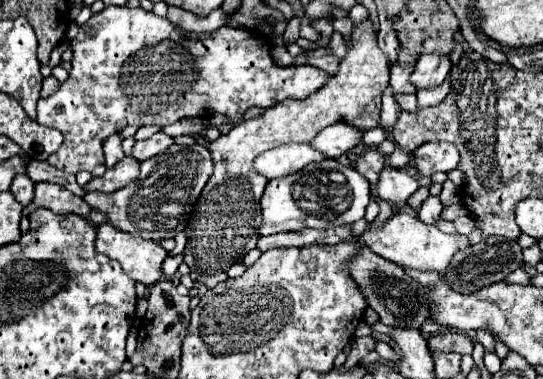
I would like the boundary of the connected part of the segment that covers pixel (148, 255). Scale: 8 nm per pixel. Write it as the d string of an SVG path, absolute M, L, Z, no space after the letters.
M103 222L99 226L95 250L119 260L129 278L143 282L145 286L155 284L163 276L161 264L167 258L165 248L155 240L143 240L129 232L121 232L109 222Z

